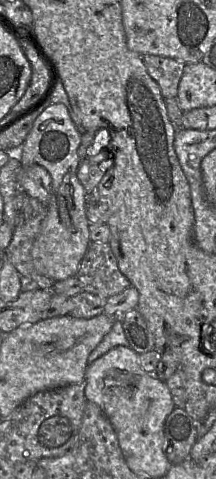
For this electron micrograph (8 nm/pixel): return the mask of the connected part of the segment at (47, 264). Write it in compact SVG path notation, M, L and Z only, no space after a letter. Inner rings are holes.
M55 103L46 107L36 118L22 145L21 166L40 165L48 171L52 179L47 215L32 246L31 257L36 270L54 282L77 275L91 242L90 223L86 216L87 194L78 178L81 136L66 106Z

